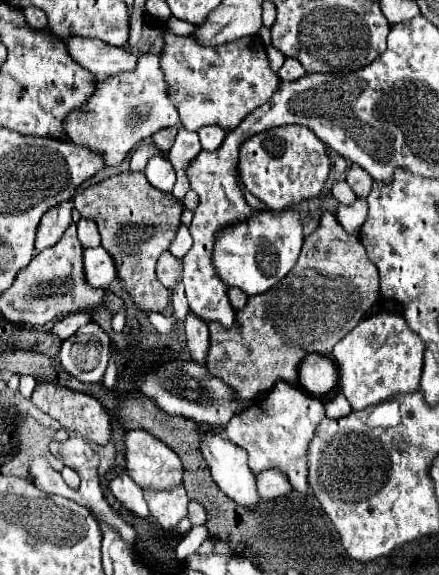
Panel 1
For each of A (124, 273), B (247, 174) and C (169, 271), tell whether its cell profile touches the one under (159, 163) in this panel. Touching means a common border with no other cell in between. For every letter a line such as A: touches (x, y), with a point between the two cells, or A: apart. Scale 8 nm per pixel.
A: touches (155, 186)
B: apart
C: apart

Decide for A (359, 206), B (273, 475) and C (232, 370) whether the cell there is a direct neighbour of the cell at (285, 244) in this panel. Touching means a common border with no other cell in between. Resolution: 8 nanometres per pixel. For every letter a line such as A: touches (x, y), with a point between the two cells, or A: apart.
A: apart
B: apart
C: touches (285, 275)

